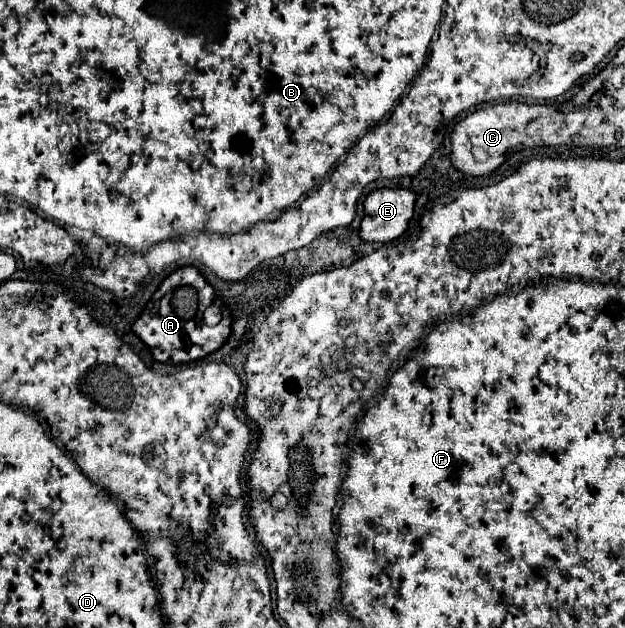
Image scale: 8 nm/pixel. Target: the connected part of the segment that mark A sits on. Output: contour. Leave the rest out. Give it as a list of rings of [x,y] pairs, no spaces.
[[[185,266],[169,274],[153,294],[151,302],[133,324],[135,334],[151,348],[157,362],[193,362],[219,350],[231,334],[231,314],[223,308],[223,318],[217,326],[203,324],[203,312],[215,302],[213,286],[203,278],[195,266]]]

